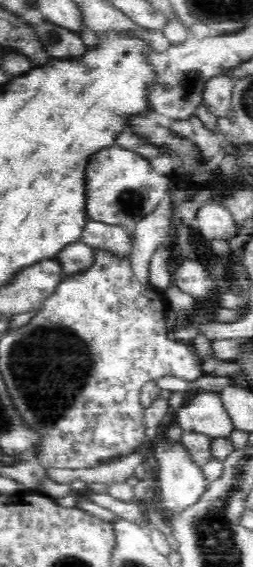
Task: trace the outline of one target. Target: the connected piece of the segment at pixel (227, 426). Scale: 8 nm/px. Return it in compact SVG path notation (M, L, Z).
M200 390L194 399L176 411L176 421L183 430L206 432L214 437L229 437L236 429L220 395L214 392Z

